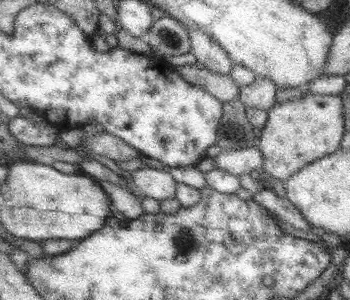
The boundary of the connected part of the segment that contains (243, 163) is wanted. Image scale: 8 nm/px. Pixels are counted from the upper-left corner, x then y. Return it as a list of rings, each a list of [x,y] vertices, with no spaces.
[[[259,147],[225,150],[215,160],[219,169],[236,176],[250,174],[256,169],[266,169],[266,155]]]

